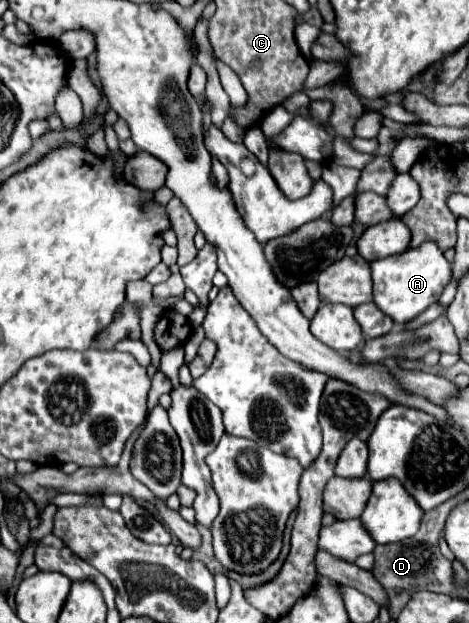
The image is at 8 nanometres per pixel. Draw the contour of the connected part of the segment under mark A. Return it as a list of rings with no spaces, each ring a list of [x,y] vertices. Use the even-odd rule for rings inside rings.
[[[423,243],[421,247],[407,249],[401,255],[377,259],[371,263],[371,271],[373,271],[373,303],[399,325],[413,321],[433,301],[437,301],[443,287],[451,279],[451,265],[443,257],[443,251],[433,243]]]

